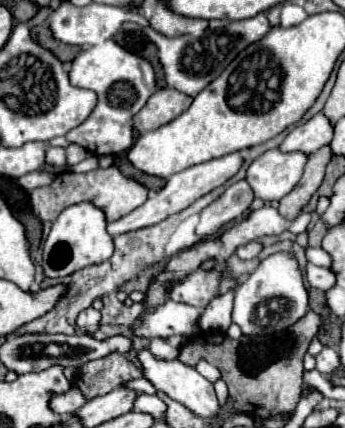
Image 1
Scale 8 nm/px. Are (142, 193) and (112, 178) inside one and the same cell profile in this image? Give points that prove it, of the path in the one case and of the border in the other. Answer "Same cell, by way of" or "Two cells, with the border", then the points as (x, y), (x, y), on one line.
Same cell, by way of (126, 188)

